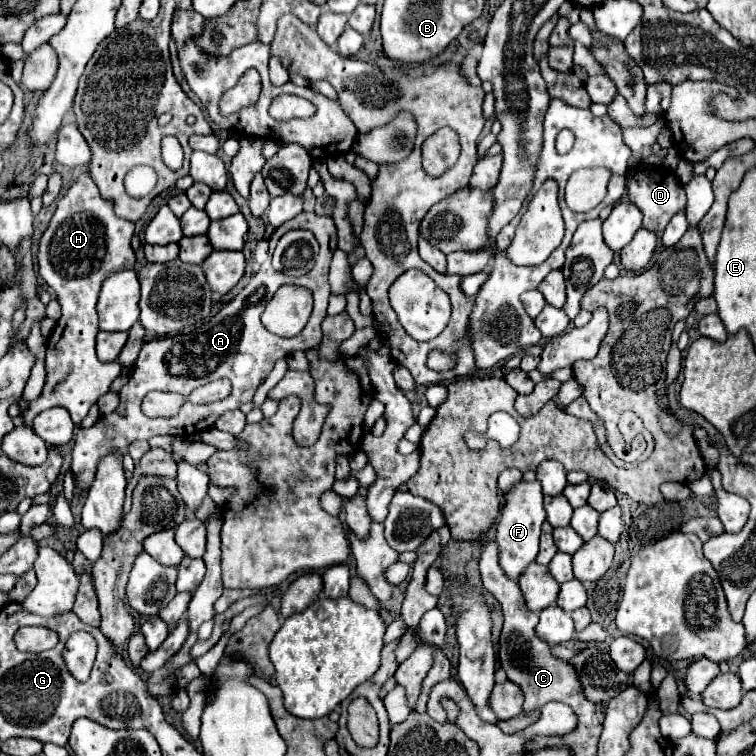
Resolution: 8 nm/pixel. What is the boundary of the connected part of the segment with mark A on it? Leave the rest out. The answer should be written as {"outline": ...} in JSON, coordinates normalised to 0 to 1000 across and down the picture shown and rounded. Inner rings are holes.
{"outline":[[[398,280],[385,294],[377,294],[377,299],[364,302],[356,320],[364,323],[364,317],[369,317],[377,307],[390,304],[390,302],[414,304],[417,315],[425,323],[419,352],[406,365],[398,365],[398,368],[384,365],[381,369],[376,360],[361,357],[358,344],[356,344],[353,352],[340,357],[340,362],[329,370],[329,376],[266,434],[189,452],[187,468],[184,468],[181,479],[176,481],[176,492],[171,495],[171,505],[157,519],[157,526],[160,526],[157,540],[147,548],[134,550],[120,566],[104,566],[104,571],[99,577],[94,622],[99,624],[104,651],[118,648],[118,643],[123,640],[126,624],[128,624],[128,614],[142,601],[160,598],[165,603],[173,585],[197,582],[208,574],[226,574],[226,577],[247,579],[247,577],[266,574],[269,569],[276,569],[295,545],[313,542],[319,534],[335,529],[340,511],[358,495],[366,476],[382,471],[390,463],[401,463],[401,466],[411,463],[414,458],[419,458],[425,452],[425,426],[433,418],[433,399],[438,392],[433,362],[435,362],[435,347],[438,347],[440,328],[446,328],[446,304],[435,286],[422,286],[417,280]],[[377,376],[401,378],[401,381],[411,384],[411,389],[417,394],[417,407],[409,421],[409,429],[401,434],[401,439],[396,444],[388,444],[388,447],[364,444],[345,429],[345,415],[348,415],[351,405],[356,402],[356,397],[361,394],[366,381]],[[287,500],[303,500],[308,505],[308,519],[295,532],[274,534],[274,537],[245,532],[229,553],[194,553],[187,545],[187,529],[200,516],[234,519],[234,521],[250,524],[258,513],[263,513],[274,505],[282,505]]]}

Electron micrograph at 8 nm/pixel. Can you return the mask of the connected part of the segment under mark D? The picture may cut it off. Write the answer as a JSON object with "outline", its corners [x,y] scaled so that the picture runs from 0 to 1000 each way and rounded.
{"outline":[[[866,222],[861,230],[845,225],[845,233],[837,233],[837,225],[829,228],[829,254],[835,267],[851,280],[851,299],[861,307],[877,307],[888,286],[906,275],[906,251],[898,235],[882,222]]]}

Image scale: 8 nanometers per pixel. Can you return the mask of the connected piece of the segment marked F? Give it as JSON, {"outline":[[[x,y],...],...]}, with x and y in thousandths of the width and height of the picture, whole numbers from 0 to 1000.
{"outline":[[[687,638],[671,656],[668,669],[663,675],[660,690],[657,690],[657,706],[655,717],[660,725],[660,749],[665,757],[684,767],[694,751],[708,743],[713,730],[713,709],[716,709],[716,693],[721,690],[721,672],[718,672],[718,651],[713,638]]]}

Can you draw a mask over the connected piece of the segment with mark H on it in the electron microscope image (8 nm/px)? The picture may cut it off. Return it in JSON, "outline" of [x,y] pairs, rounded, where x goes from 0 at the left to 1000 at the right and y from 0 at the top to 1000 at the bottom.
{"outline":[[[110,228],[78,265],[65,302],[54,312],[49,349],[57,373],[73,384],[83,415],[75,423],[75,434],[70,434],[65,444],[65,463],[60,471],[62,508],[54,524],[44,532],[36,532],[30,526],[25,529],[33,563],[41,563],[44,553],[54,542],[65,542],[73,537],[89,540],[97,558],[107,561],[118,540],[131,529],[131,524],[144,519],[147,505],[157,497],[160,484],[155,476],[134,479],[128,474],[126,444],[131,439],[131,426],[126,405],[136,370],[152,360],[176,354],[176,304],[179,296],[152,286],[147,270],[131,259],[131,249],[115,228]]]}

